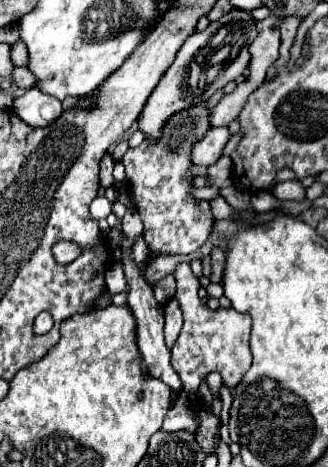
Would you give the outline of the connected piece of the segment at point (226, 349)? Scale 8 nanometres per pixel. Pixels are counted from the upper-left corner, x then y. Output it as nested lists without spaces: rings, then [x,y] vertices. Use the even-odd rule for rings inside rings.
[[[179,262],[175,268],[175,280],[177,280],[177,292],[175,298],[181,304],[185,324],[183,330],[171,350],[171,366],[179,374],[183,382],[183,392],[195,394],[199,382],[209,372],[219,372],[225,380],[225,384],[233,390],[237,380],[249,370],[251,364],[251,352],[249,352],[249,332],[251,332],[251,320],[245,314],[237,314],[233,308],[225,310],[219,308],[211,312],[209,308],[199,310],[199,280],[191,272],[187,262]],[[199,340],[201,340],[201,366],[199,366]]]

